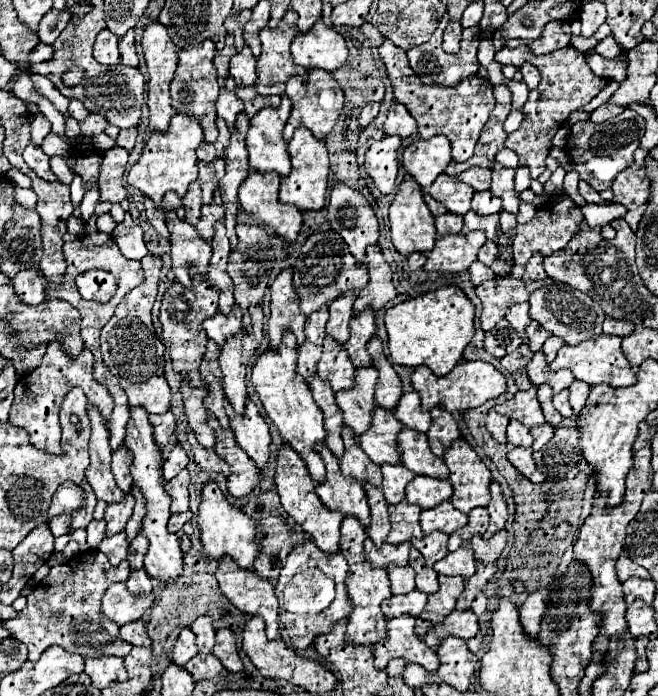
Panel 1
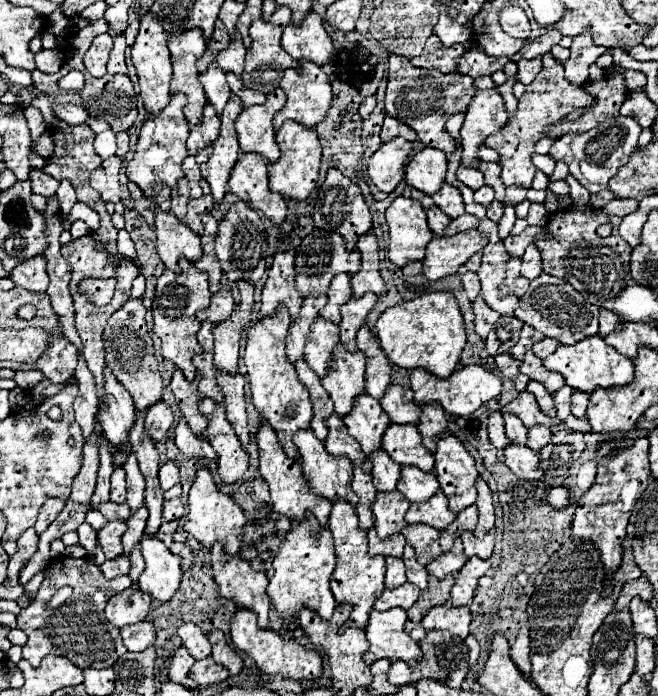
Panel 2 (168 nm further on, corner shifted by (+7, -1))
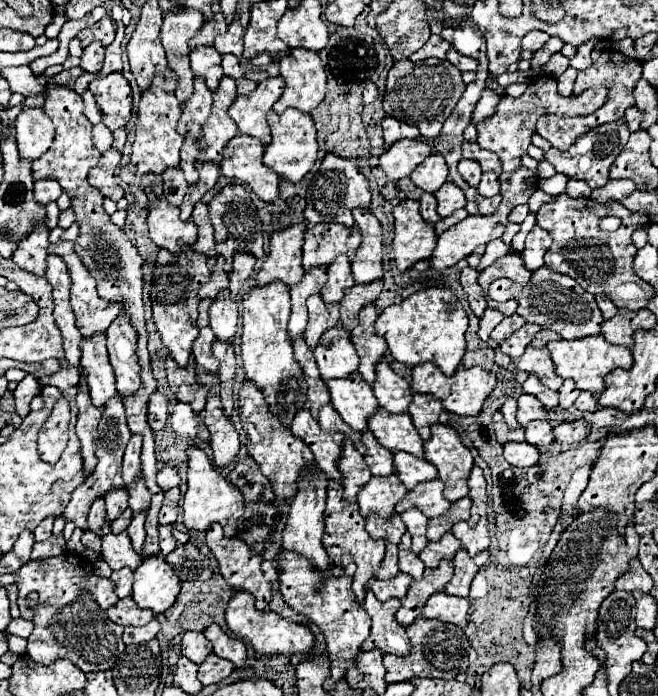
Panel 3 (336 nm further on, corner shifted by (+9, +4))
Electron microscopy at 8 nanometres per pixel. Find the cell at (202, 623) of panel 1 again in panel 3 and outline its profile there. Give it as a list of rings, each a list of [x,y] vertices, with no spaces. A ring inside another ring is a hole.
[[[186,631],[182,637],[182,653],[194,663],[202,663],[212,653],[212,647],[210,641],[204,637],[204,633]]]

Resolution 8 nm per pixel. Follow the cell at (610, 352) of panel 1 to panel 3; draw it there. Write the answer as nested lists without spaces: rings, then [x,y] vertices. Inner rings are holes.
[[[594,335],[594,337],[582,337],[582,339],[574,339],[574,341],[566,341],[566,339],[558,339],[558,341],[550,341],[546,345],[550,349],[556,373],[562,379],[574,379],[576,387],[580,391],[590,391],[596,395],[602,393],[604,389],[604,377],[614,371],[614,369],[630,369],[632,367],[632,353],[628,347],[620,347],[620,345],[612,345],[608,343],[602,335]]]

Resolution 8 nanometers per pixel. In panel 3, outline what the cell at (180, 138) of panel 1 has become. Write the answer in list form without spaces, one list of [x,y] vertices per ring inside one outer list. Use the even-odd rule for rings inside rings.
[[[168,73],[166,79],[154,79],[150,91],[142,93],[140,105],[138,105],[138,121],[136,121],[136,141],[132,145],[132,165],[136,167],[136,175],[156,173],[162,175],[168,167],[180,165],[180,147],[184,137],[176,131],[178,119],[182,115],[180,103],[174,97],[174,89],[178,85],[178,79],[174,73]]]

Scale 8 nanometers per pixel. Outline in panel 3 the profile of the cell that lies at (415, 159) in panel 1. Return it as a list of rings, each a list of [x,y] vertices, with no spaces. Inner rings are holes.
[[[440,153],[428,155],[410,175],[414,185],[426,193],[434,193],[436,189],[440,189],[442,183],[446,183],[446,177],[448,177],[448,167]]]

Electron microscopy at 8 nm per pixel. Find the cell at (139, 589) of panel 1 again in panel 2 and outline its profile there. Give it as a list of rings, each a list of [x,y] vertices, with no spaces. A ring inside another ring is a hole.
[[[138,542],[138,546],[128,554],[128,558],[130,558],[130,562],[132,562],[132,570],[130,570],[130,578],[132,578],[132,582],[134,582],[134,586],[136,586],[136,580],[140,578],[140,572],[144,570],[144,558],[142,558],[142,554],[140,554],[140,542]]]

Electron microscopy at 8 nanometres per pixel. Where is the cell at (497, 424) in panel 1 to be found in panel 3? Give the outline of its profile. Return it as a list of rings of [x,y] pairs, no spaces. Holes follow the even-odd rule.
[[[496,411],[494,413],[494,417],[492,417],[492,421],[494,421],[494,429],[496,429],[496,439],[498,439],[498,443],[508,443],[508,441],[524,441],[524,431],[522,429],[518,429],[518,431],[510,431],[508,427],[506,427],[506,423],[504,423],[504,417]]]

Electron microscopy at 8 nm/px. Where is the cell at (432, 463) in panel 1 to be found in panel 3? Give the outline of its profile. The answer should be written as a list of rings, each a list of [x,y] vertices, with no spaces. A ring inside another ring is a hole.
[[[378,409],[370,417],[368,429],[374,433],[378,443],[390,451],[406,451],[424,459],[424,441],[420,439],[408,413],[390,415],[388,411]]]

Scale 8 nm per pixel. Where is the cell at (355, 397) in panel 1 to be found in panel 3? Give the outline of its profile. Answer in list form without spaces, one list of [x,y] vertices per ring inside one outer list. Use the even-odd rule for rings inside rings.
[[[338,323],[336,327],[328,329],[316,351],[314,351],[318,369],[320,369],[320,377],[324,381],[328,379],[344,379],[352,373],[358,371],[360,365],[360,357],[354,349],[354,345],[350,343],[350,333],[342,331],[342,323]]]

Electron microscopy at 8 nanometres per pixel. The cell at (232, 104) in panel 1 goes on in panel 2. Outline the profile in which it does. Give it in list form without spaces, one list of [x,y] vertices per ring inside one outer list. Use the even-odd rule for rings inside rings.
[[[212,62],[212,64],[206,68],[206,72],[202,72],[202,74],[198,76],[198,80],[200,80],[200,84],[204,86],[204,94],[206,94],[208,102],[210,102],[210,104],[216,108],[216,112],[220,114],[220,112],[224,110],[228,98],[230,98],[230,88],[228,88],[228,84],[226,84],[226,74],[224,74],[224,70],[222,70],[216,62]]]

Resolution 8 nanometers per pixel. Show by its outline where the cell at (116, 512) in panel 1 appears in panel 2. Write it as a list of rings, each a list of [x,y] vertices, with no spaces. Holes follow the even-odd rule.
[[[122,520],[108,522],[98,532],[98,540],[100,540],[102,550],[104,550],[104,554],[106,554],[108,560],[114,560],[114,556],[124,554],[124,548],[122,548],[122,534],[124,532],[126,532],[126,524]]]

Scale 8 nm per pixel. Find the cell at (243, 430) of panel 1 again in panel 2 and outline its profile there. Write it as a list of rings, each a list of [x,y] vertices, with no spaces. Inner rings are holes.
[[[216,370],[216,380],[222,386],[224,392],[224,402],[226,402],[226,414],[228,420],[240,438],[242,446],[246,448],[250,442],[250,432],[248,432],[248,420],[246,420],[246,402],[244,402],[244,376],[238,372],[236,376],[228,376],[228,372]]]

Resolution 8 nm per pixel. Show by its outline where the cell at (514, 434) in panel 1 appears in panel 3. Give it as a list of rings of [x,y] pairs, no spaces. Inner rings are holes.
[[[510,397],[510,399],[500,407],[500,413],[504,415],[506,425],[508,425],[510,429],[520,429],[518,421],[516,421],[516,399],[512,399],[512,397]]]

